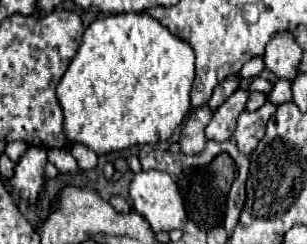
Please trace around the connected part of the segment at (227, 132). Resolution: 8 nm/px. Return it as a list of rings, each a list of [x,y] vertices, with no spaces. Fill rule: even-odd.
[[[237,90],[233,92],[215,112],[211,122],[205,128],[205,134],[209,140],[215,142],[225,142],[233,136],[235,132],[235,122],[237,116],[245,110],[245,102],[247,102],[247,92],[245,90]]]

